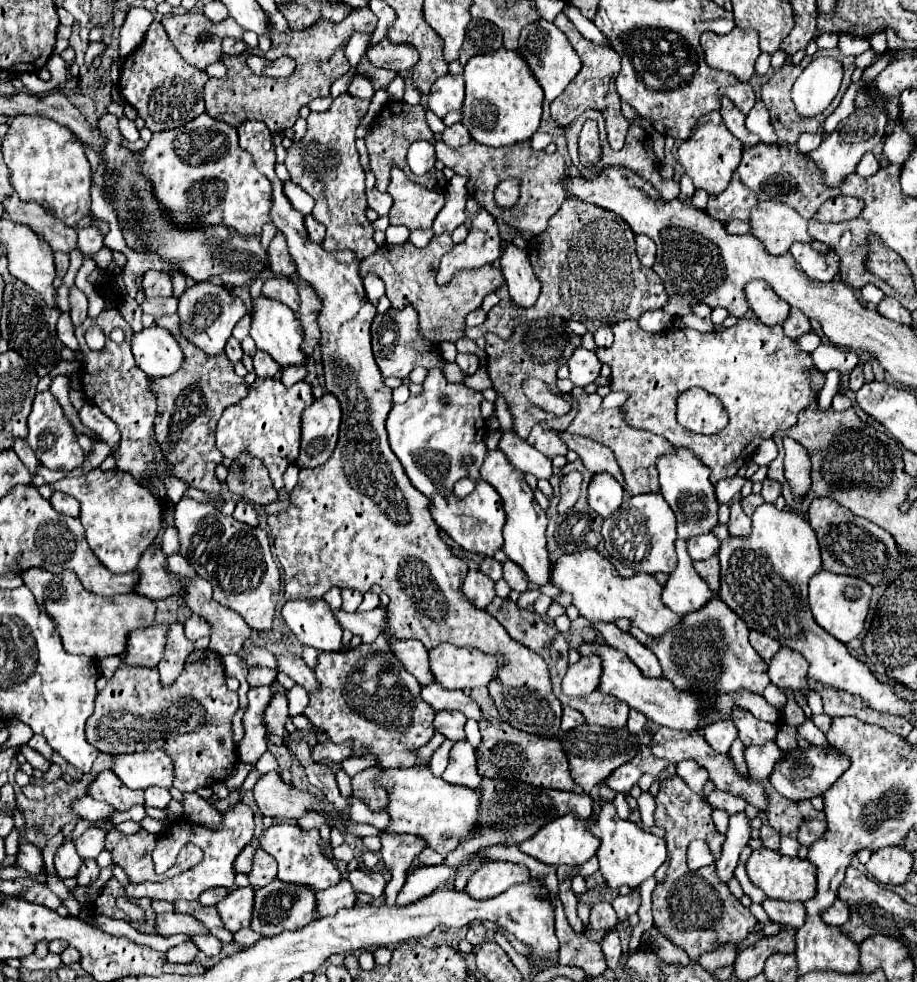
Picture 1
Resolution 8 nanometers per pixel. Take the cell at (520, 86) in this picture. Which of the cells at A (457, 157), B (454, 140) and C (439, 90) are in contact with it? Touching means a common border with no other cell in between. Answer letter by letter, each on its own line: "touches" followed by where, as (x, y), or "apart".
A: touches (498, 147)
B: touches (467, 128)
C: touches (464, 92)

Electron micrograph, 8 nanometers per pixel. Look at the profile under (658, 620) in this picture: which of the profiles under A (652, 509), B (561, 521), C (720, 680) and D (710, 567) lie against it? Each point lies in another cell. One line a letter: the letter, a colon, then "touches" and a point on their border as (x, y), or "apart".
A: touches (645, 573)
B: touches (581, 551)
C: touches (655, 636)
D: apart

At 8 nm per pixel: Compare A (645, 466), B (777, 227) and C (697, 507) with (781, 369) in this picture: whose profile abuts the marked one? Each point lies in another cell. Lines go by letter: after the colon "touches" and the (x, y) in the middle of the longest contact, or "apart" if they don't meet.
A: touches (645, 429)
B: apart
C: touches (699, 459)

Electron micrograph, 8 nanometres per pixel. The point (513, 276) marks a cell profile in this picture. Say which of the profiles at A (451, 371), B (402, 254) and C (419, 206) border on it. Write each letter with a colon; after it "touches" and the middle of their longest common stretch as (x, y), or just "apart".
A: apart
B: touches (502, 274)
C: apart

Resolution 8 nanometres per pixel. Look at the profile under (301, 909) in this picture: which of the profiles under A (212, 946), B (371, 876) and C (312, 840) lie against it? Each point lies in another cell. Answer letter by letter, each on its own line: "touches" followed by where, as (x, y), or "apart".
A: apart
B: apart
C: touches (296, 884)

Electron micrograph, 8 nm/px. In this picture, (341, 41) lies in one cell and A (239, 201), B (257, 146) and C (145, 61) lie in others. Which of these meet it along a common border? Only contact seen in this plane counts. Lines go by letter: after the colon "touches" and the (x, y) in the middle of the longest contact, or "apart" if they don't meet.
A: touches (220, 120)
B: touches (257, 120)
C: touches (203, 95)

